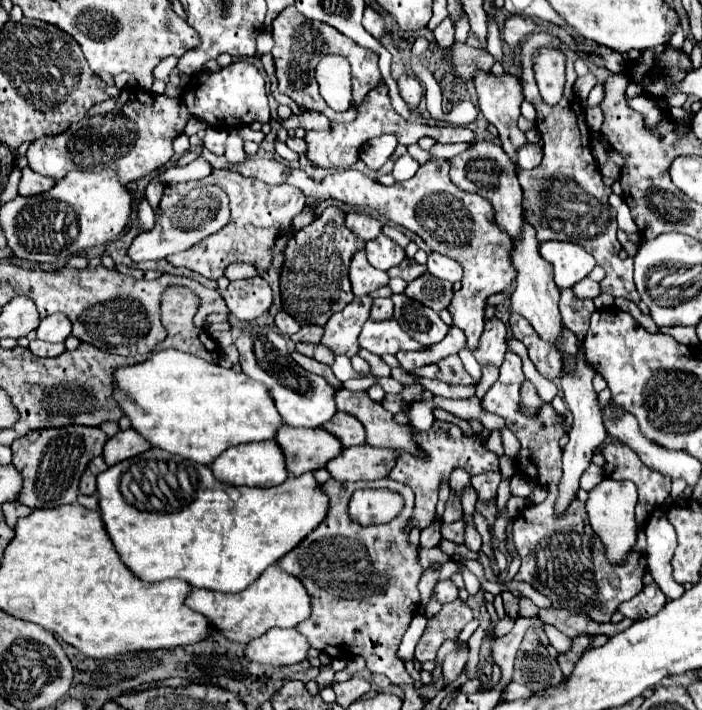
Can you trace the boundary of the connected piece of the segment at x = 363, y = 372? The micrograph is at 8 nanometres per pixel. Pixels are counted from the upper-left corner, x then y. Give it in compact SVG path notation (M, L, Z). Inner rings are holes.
M355 355L355 357L351 359L351 365L353 365L353 369L355 369L361 377L375 377L373 371L371 371L371 367L369 367L369 363L367 363L365 359L361 359L361 357Z

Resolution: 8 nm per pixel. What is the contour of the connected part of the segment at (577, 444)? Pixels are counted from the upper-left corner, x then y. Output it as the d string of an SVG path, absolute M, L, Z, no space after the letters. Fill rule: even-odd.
M579 345L577 359L581 359L581 367L577 367L577 375L565 375L561 379L561 389L563 389L567 407L573 413L573 427L569 431L569 443L563 449L563 479L561 479L561 485L559 485L557 511L563 511L569 505L569 501L575 497L575 493L579 489L579 477L585 471L585 467L589 465L589 461L593 457L593 451L597 447L601 447L603 441L607 439L607 431L605 431L605 427L601 423L601 415L597 415L597 403L595 403L597 393L591 387L593 369L585 363L585 353L583 353L581 345Z

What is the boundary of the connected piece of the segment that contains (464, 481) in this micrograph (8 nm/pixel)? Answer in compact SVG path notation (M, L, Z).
M455 469L455 471L451 473L449 487L451 487L451 493L455 493L455 495L461 499L463 491L465 491L467 487L471 487L471 477L469 477L463 469Z

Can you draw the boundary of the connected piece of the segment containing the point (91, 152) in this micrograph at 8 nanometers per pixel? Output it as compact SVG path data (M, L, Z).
M127 87L117 99L97 103L87 111L85 119L73 123L65 133L33 141L27 149L27 161L33 171L55 181L63 179L69 171L95 173L111 169L127 185L163 167L173 157L171 143L183 133L187 121L189 111L181 99Z

